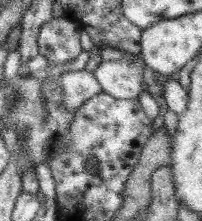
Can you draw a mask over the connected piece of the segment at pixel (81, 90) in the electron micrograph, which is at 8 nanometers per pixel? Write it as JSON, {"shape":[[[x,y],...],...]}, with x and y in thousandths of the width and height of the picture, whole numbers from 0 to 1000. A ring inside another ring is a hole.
{"shape":[[[431,312],[322,326],[302,385],[312,385],[312,457],[351,493],[351,511],[371,516],[446,448],[515,412],[465,326]]]}

